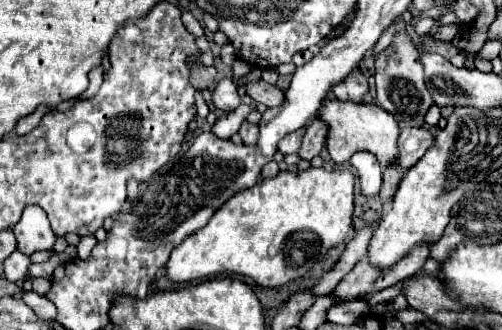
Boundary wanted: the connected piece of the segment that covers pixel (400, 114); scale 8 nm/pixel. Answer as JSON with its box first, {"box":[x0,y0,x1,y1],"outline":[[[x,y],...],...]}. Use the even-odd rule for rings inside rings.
{"box":[375,34,433,128],"outline":[[[399,34],[389,48],[375,58],[375,80],[377,80],[377,102],[391,112],[401,128],[423,126],[425,114],[433,106],[433,98],[425,86],[425,74],[419,60],[417,44],[407,34]]]}

